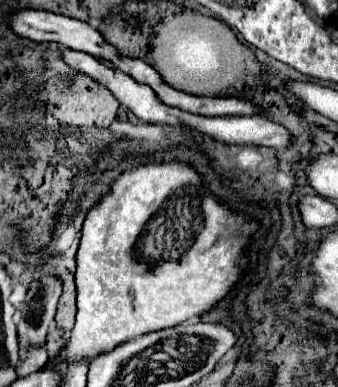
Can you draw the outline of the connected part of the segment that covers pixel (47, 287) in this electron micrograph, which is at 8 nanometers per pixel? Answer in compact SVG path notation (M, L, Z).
M44 275L30 283L24 307L18 319L18 341L26 349L30 345L44 345L48 327L56 315L56 303L62 293L58 275Z

